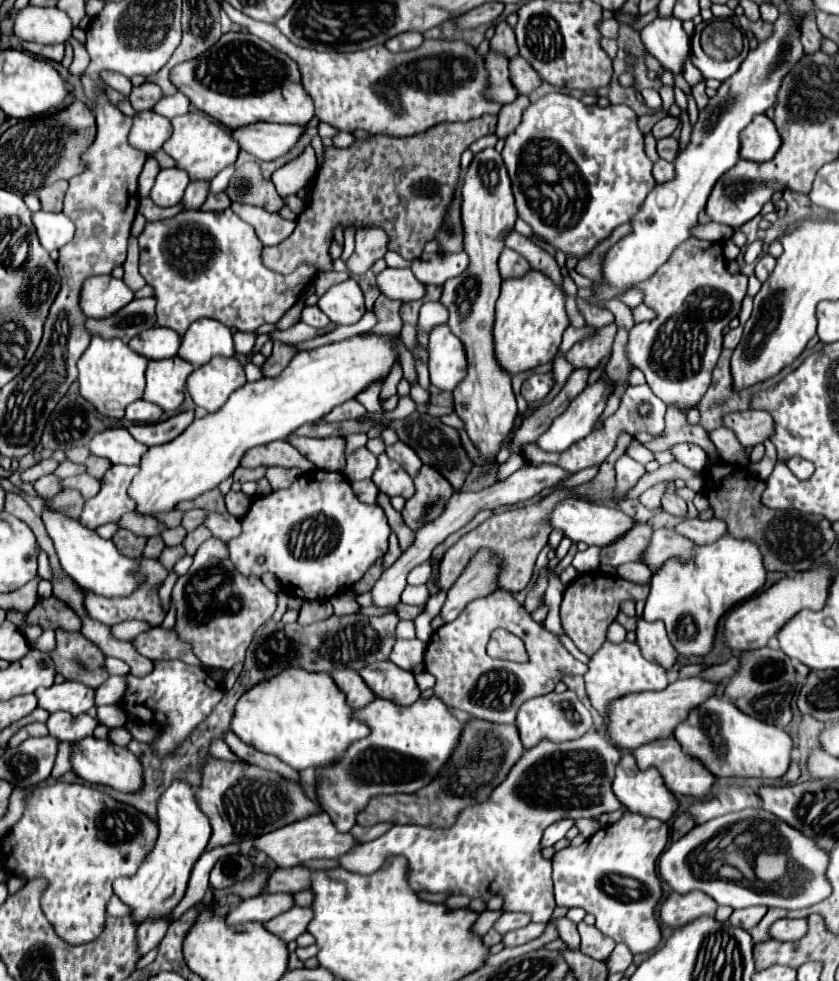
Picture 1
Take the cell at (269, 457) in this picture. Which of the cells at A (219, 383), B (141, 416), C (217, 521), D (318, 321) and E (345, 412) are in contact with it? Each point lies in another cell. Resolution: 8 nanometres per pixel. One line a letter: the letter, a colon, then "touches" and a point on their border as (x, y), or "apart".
A: apart
B: apart
C: apart
D: apart
E: apart

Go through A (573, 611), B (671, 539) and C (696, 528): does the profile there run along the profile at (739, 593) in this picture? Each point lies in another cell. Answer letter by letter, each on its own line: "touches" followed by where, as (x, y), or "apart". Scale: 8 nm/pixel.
A: touches (649, 590)
B: touches (680, 559)
C: touches (712, 542)

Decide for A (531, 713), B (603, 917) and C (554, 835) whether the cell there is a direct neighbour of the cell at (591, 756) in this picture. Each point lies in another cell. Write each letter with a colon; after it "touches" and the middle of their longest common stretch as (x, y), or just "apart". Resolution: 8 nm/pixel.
A: touches (559, 742)
B: touches (552, 883)
C: touches (551, 824)

